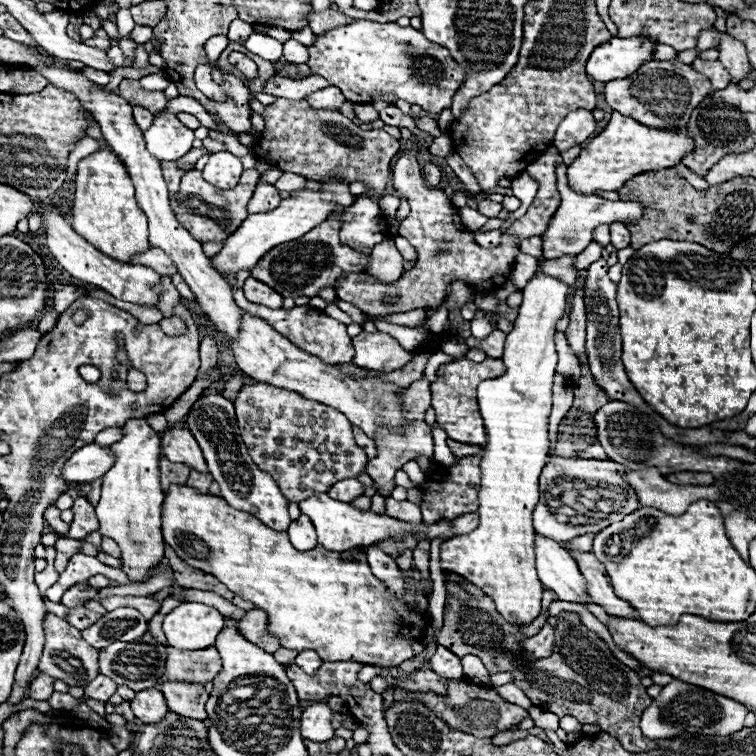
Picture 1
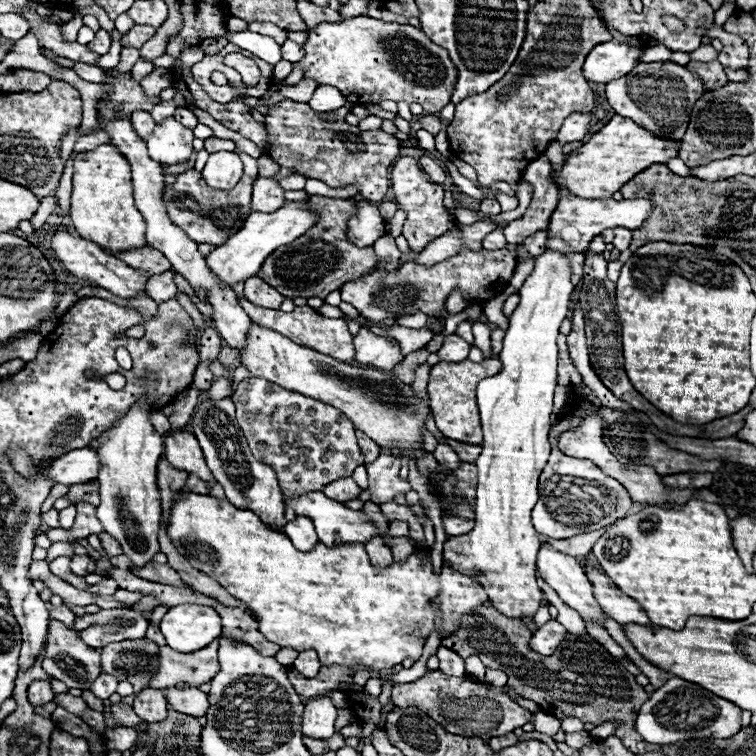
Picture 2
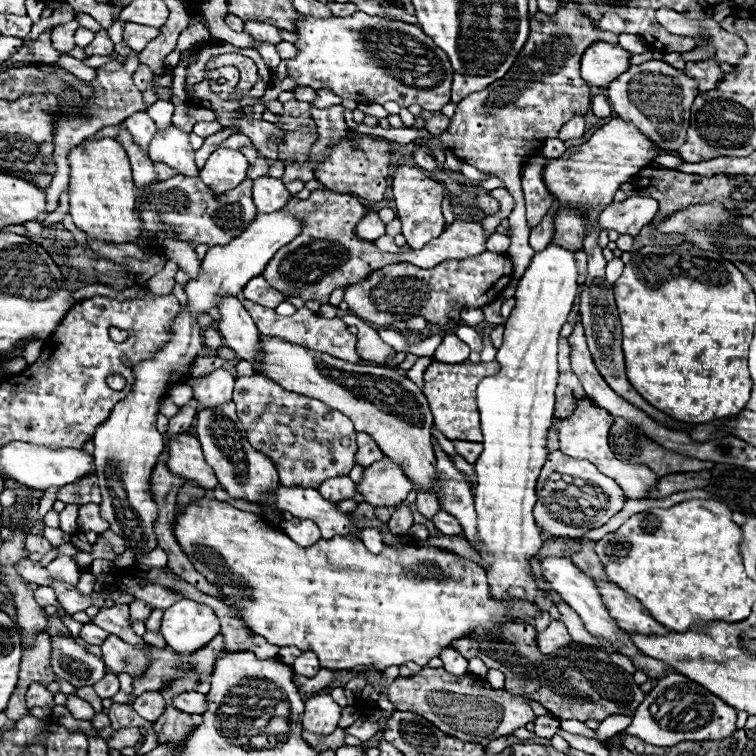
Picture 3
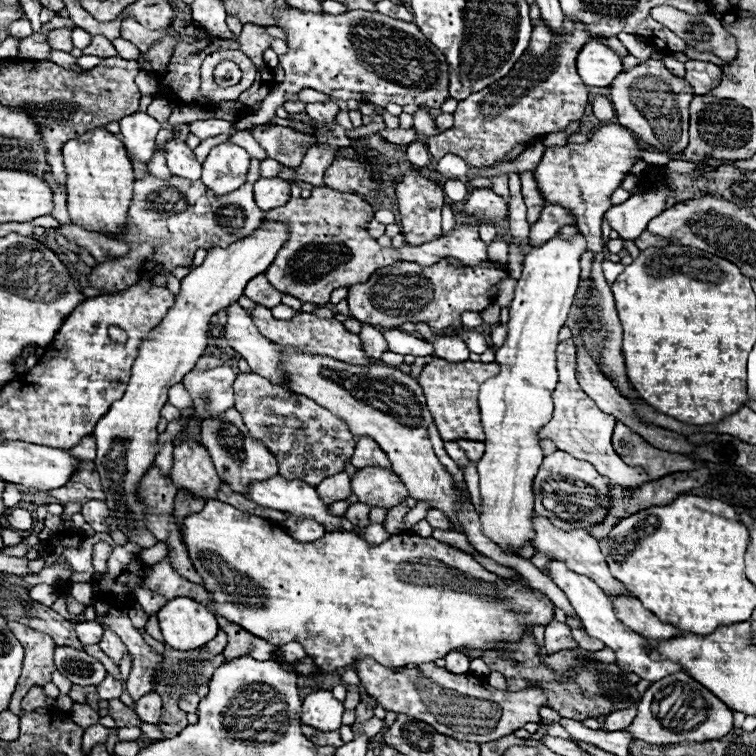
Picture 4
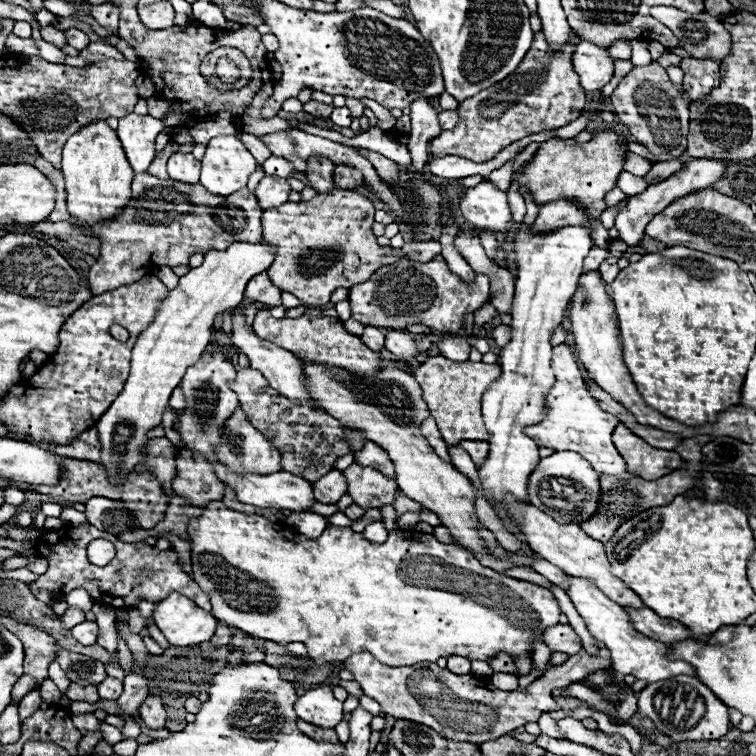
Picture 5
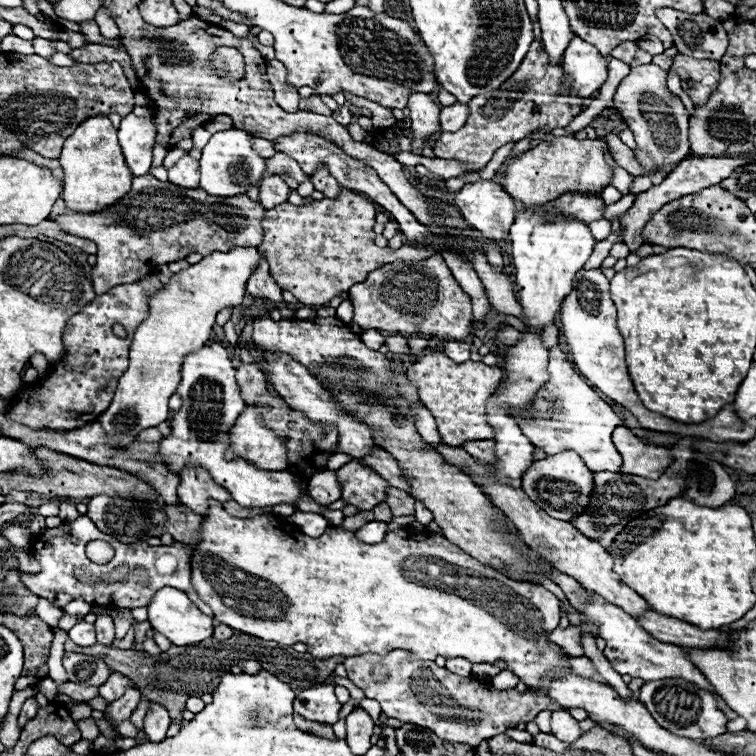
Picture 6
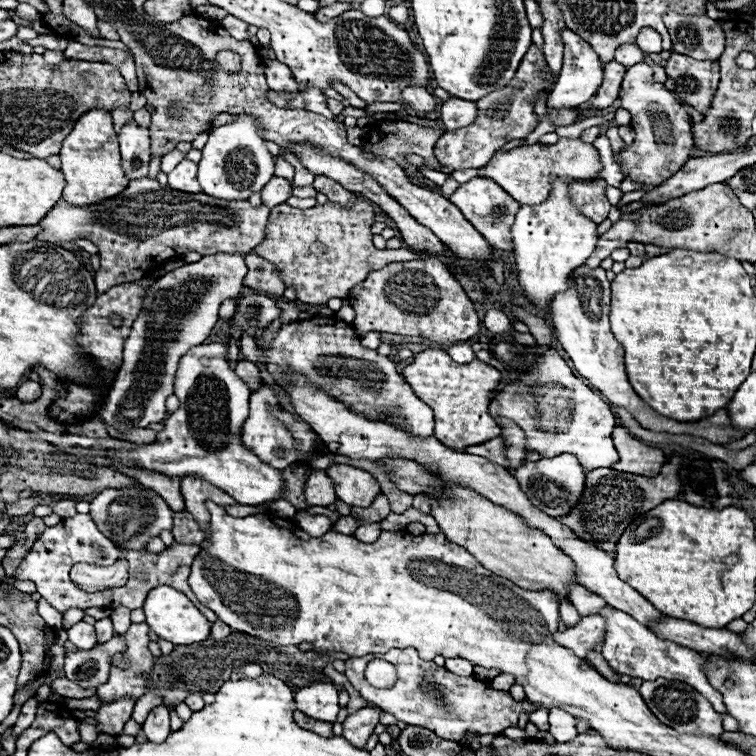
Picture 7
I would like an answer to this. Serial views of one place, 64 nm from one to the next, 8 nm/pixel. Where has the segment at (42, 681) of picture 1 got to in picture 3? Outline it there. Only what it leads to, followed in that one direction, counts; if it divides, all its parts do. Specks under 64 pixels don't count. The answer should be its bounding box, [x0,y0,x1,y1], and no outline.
[26,684,54,708]

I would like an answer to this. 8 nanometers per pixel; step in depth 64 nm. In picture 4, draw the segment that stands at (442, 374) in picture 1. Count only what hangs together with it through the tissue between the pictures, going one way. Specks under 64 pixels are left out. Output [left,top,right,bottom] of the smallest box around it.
[418,358,500,442]

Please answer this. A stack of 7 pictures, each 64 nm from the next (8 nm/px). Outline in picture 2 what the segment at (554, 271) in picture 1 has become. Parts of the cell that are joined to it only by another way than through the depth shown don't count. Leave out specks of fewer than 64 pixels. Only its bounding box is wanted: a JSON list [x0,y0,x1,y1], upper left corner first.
[570,252,584,284]

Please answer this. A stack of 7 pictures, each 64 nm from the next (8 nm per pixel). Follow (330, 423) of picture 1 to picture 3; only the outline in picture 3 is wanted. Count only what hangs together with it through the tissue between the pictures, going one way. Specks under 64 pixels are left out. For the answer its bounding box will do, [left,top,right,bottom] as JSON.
[234,374,356,488]

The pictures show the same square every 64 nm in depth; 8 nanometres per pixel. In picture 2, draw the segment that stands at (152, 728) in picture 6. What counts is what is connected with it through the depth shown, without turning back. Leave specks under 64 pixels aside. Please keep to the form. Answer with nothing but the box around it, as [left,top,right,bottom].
[132,688,168,722]

